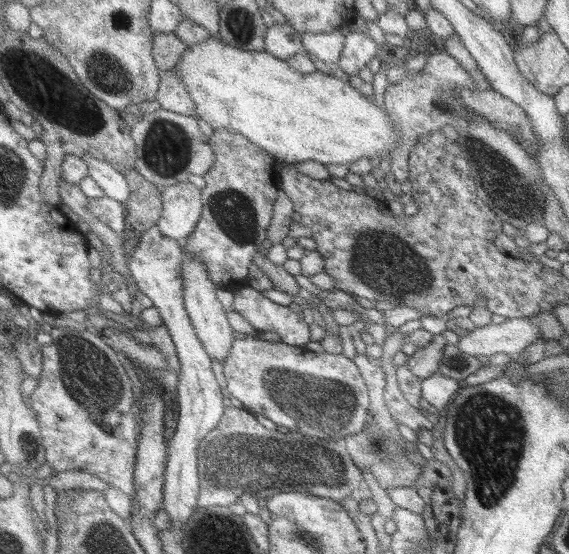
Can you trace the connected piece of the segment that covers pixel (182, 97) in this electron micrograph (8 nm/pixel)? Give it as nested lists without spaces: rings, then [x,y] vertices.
[[[176,68],[169,69],[161,74],[155,100],[160,103],[162,109],[177,113],[178,115],[190,115],[195,117],[196,108],[194,102],[188,96],[186,86],[181,85],[180,76]]]

